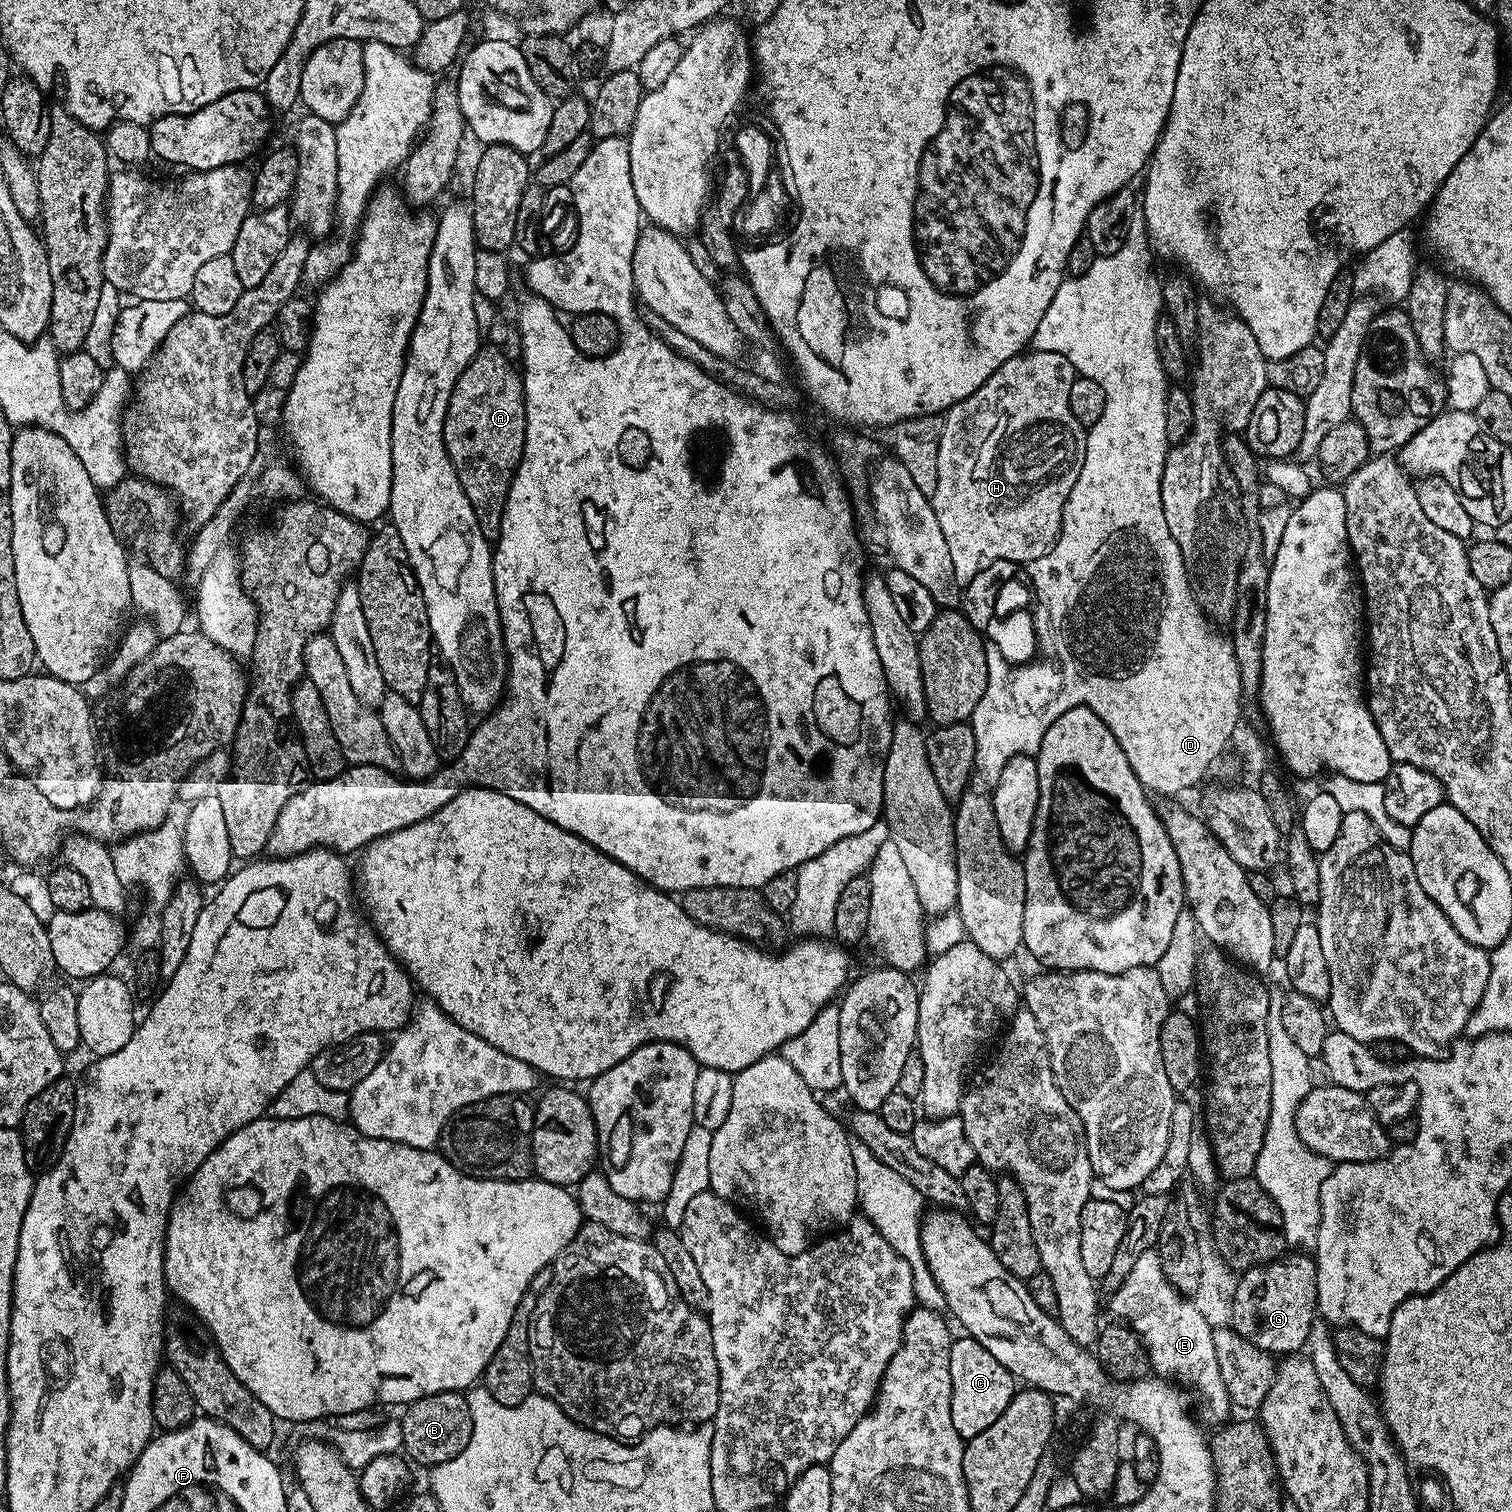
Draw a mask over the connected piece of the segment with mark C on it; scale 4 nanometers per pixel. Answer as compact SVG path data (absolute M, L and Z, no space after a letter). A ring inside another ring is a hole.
M967 1334L961 1337L961 1340L960 1337L953 1339L950 1350L950 1418L954 1422L954 1430L958 1430L958 1434L967 1442L982 1434L982 1430L986 1430L986 1426L992 1425L998 1419L998 1414L1006 1410L1012 1395L1018 1390L1018 1384L1006 1366L1002 1366L1002 1362L998 1362L998 1358L994 1358L994 1354L982 1346L982 1342Z

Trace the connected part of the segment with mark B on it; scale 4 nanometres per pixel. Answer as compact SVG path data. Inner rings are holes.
M443 1392L418 1398L407 1405L402 1414L402 1434L404 1435L403 1451L409 1461L417 1460L420 1464L435 1466L448 1462L461 1454L470 1442L474 1422L471 1420L468 1398L464 1392Z

